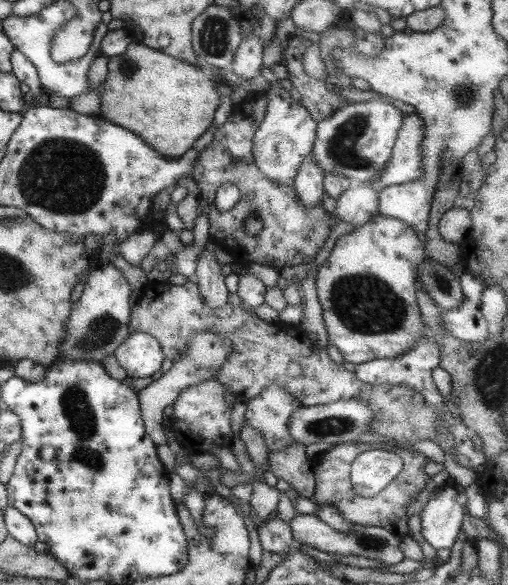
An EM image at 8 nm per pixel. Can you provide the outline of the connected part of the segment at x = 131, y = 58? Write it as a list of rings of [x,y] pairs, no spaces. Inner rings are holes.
[[[132,40],[122,54],[107,57],[107,75],[100,88],[98,114],[108,122],[133,132],[162,156],[173,159],[190,149],[192,142],[211,125],[221,101],[214,87],[215,80],[198,67]]]

